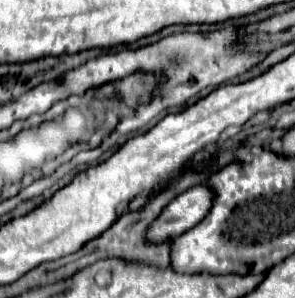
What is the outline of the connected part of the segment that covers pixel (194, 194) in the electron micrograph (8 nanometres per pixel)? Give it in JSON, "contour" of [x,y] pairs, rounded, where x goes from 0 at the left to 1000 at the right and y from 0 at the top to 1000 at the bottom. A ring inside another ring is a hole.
{"contour":[[[688,614],[600,654],[586,681],[559,695],[546,735],[519,748],[519,802],[586,802],[614,789],[614,775],[661,762],[722,695],[722,668],[729,648]]]}

